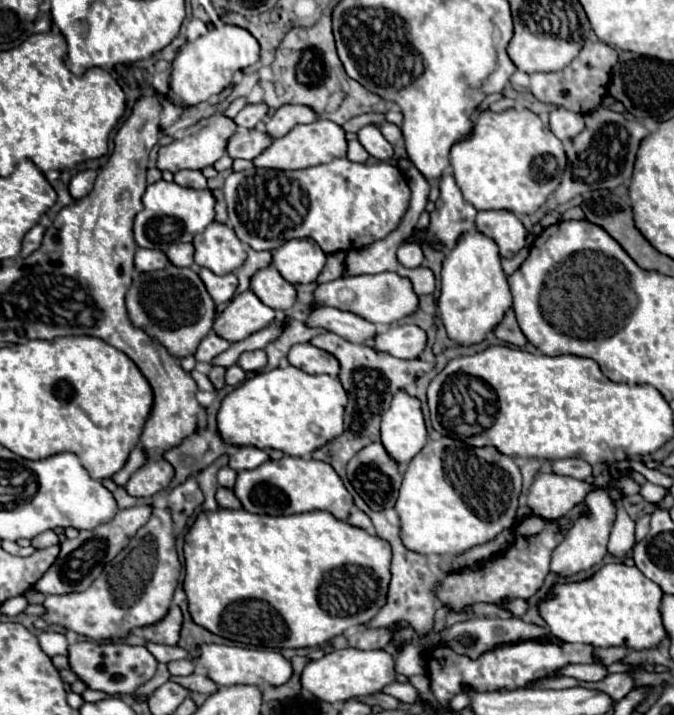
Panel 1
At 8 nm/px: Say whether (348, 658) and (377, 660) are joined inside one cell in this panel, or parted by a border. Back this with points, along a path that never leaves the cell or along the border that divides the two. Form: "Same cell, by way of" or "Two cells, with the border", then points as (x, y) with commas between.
Same cell, by way of (362, 658)

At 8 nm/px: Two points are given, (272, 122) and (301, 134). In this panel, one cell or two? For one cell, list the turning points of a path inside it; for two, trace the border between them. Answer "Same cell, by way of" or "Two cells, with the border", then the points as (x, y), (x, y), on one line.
Two cells, with the border (273, 140), (279, 139), (280, 137), (284, 137), (284, 135), (287, 135), (296, 125), (313, 123), (314, 121), (317, 121), (319, 118)

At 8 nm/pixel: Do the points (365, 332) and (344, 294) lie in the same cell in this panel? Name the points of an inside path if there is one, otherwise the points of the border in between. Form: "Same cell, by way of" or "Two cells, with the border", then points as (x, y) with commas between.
Two cells, with the border (310, 310), (313, 308), (336, 308), (343, 312), (354, 313), (355, 316), (363, 317), (379, 326)

